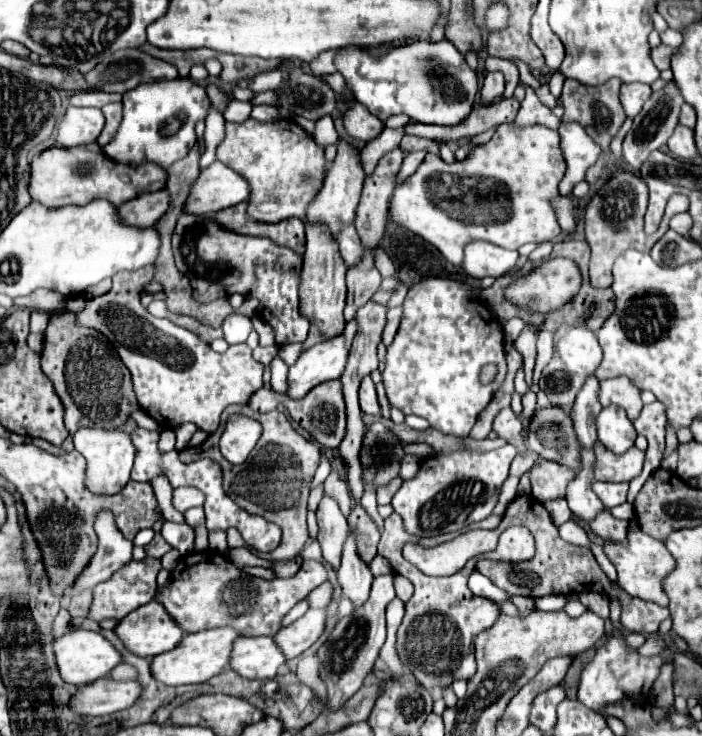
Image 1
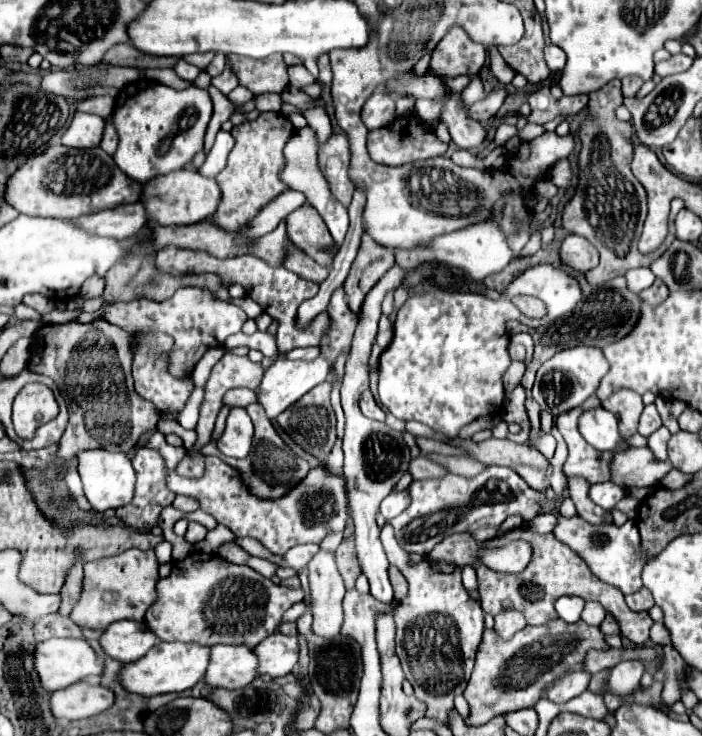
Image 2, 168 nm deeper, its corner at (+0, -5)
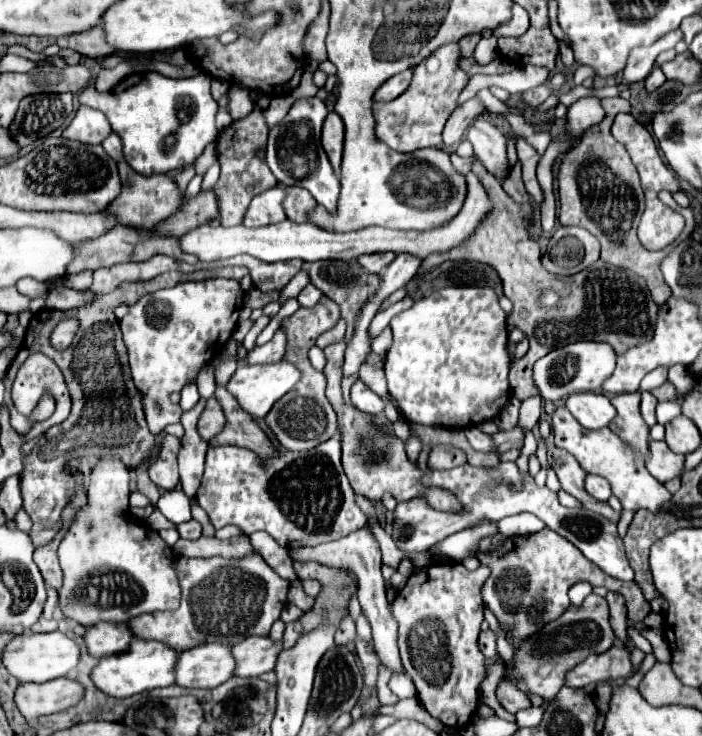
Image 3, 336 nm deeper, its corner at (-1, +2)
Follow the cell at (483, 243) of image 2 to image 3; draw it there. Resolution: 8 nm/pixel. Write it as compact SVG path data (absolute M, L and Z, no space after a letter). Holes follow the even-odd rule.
M475 172L467 174L467 200L461 208L461 212L445 226L425 230L425 232L403 232L403 230L389 230L389 228L363 228L357 232L331 232L325 230L317 224L297 224L291 220L271 224L271 226L261 226L261 228L243 228L243 226L233 226L233 228L223 228L223 226L201 226L185 236L181 236L181 248L183 252L197 254L201 262L217 262L225 260L237 254L249 254L253 258L265 260L265 262L281 262L281 260L305 260L305 262L315 262L315 260L353 260L359 254L373 254L373 252L395 252L395 254L411 254L417 256L419 260L425 260L433 252L449 252L451 248L457 248L463 244L491 214L495 208L495 202L489 198L487 188L483 186L481 178Z

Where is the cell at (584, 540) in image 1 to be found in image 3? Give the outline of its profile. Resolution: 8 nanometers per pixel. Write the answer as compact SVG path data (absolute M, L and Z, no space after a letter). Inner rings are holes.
M515 514L515 516L507 516L499 522L499 532L503 536L533 534L533 532L539 532L543 528L545 528L545 524L533 514Z

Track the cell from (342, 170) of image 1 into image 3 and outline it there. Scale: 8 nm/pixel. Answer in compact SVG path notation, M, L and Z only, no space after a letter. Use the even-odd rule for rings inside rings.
M329 112L325 124L323 124L323 136L321 136L321 144L329 156L329 162L333 166L335 172L339 172L341 168L341 156L343 156L343 120L339 118L339 114Z

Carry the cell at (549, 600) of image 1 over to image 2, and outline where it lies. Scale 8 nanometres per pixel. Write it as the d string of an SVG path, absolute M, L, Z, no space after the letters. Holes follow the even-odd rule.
M572 595L572 597L560 597L556 601L556 611L558 611L558 617L568 621L568 623L576 623L580 619L580 613L584 609L584 599Z

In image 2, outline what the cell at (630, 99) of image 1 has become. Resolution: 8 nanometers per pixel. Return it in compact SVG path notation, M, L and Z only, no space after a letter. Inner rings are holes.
M628 75L626 79L622 79L622 93L624 97L634 97L636 91L642 87L644 79L638 77L638 75Z

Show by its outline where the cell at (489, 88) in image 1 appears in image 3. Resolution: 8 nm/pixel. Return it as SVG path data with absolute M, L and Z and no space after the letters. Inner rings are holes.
M475 96L467 102L463 102L453 114L451 118L447 120L445 124L445 130L443 130L443 144L449 146L447 150L451 150L453 146L457 146L461 140L463 140L463 134L465 130L469 128L469 124L485 112L485 104Z

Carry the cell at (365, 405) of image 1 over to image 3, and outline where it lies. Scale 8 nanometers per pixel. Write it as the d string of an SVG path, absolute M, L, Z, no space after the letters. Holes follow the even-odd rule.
M357 380L351 388L351 402L357 410L373 414L373 416L383 414L383 408L385 408L383 400L373 390L369 390L361 380Z

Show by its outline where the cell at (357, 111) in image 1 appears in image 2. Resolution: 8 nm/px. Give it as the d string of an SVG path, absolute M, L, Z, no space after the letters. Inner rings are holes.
M376 89L372 97L366 101L362 109L362 121L368 129L378 129L386 127L388 123L394 121L396 115L396 105L392 95L384 95L382 89Z

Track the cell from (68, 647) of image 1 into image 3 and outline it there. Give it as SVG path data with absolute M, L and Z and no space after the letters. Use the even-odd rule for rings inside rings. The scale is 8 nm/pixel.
M27 632L27 634L13 638L7 644L7 648L3 652L3 664L23 684L49 682L49 680L69 674L79 664L79 654L81 654L81 650L79 650L77 642L63 632L49 632L49 634Z

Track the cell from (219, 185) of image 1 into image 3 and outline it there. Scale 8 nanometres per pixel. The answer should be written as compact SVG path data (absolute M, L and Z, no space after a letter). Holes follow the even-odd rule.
M111 132L105 140L103 140L103 148L105 152L117 160L119 164L119 176L123 180L123 192L121 196L115 198L115 204L109 204L109 212L113 212L119 220L119 224L131 224L131 226L137 226L137 228L155 228L155 224L167 220L169 216L173 216L175 212L179 212L183 208L183 202L185 202L185 192L175 184L173 176L169 174L153 174L153 176L143 176L143 174L137 174L133 168L129 168L129 164L123 160L123 154L119 150L119 142L121 138Z

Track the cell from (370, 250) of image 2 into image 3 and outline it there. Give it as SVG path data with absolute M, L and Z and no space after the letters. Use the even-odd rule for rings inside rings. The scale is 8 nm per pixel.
M383 252L383 254L363 254L357 258L361 268L365 268L369 274L379 274L391 260L395 258L393 252Z

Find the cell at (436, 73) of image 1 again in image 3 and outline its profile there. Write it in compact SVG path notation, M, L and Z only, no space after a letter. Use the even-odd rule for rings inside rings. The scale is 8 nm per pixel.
M477 120L467 132L467 140L473 144L475 156L481 164L491 172L507 170L507 154L505 154L505 136L487 120Z

